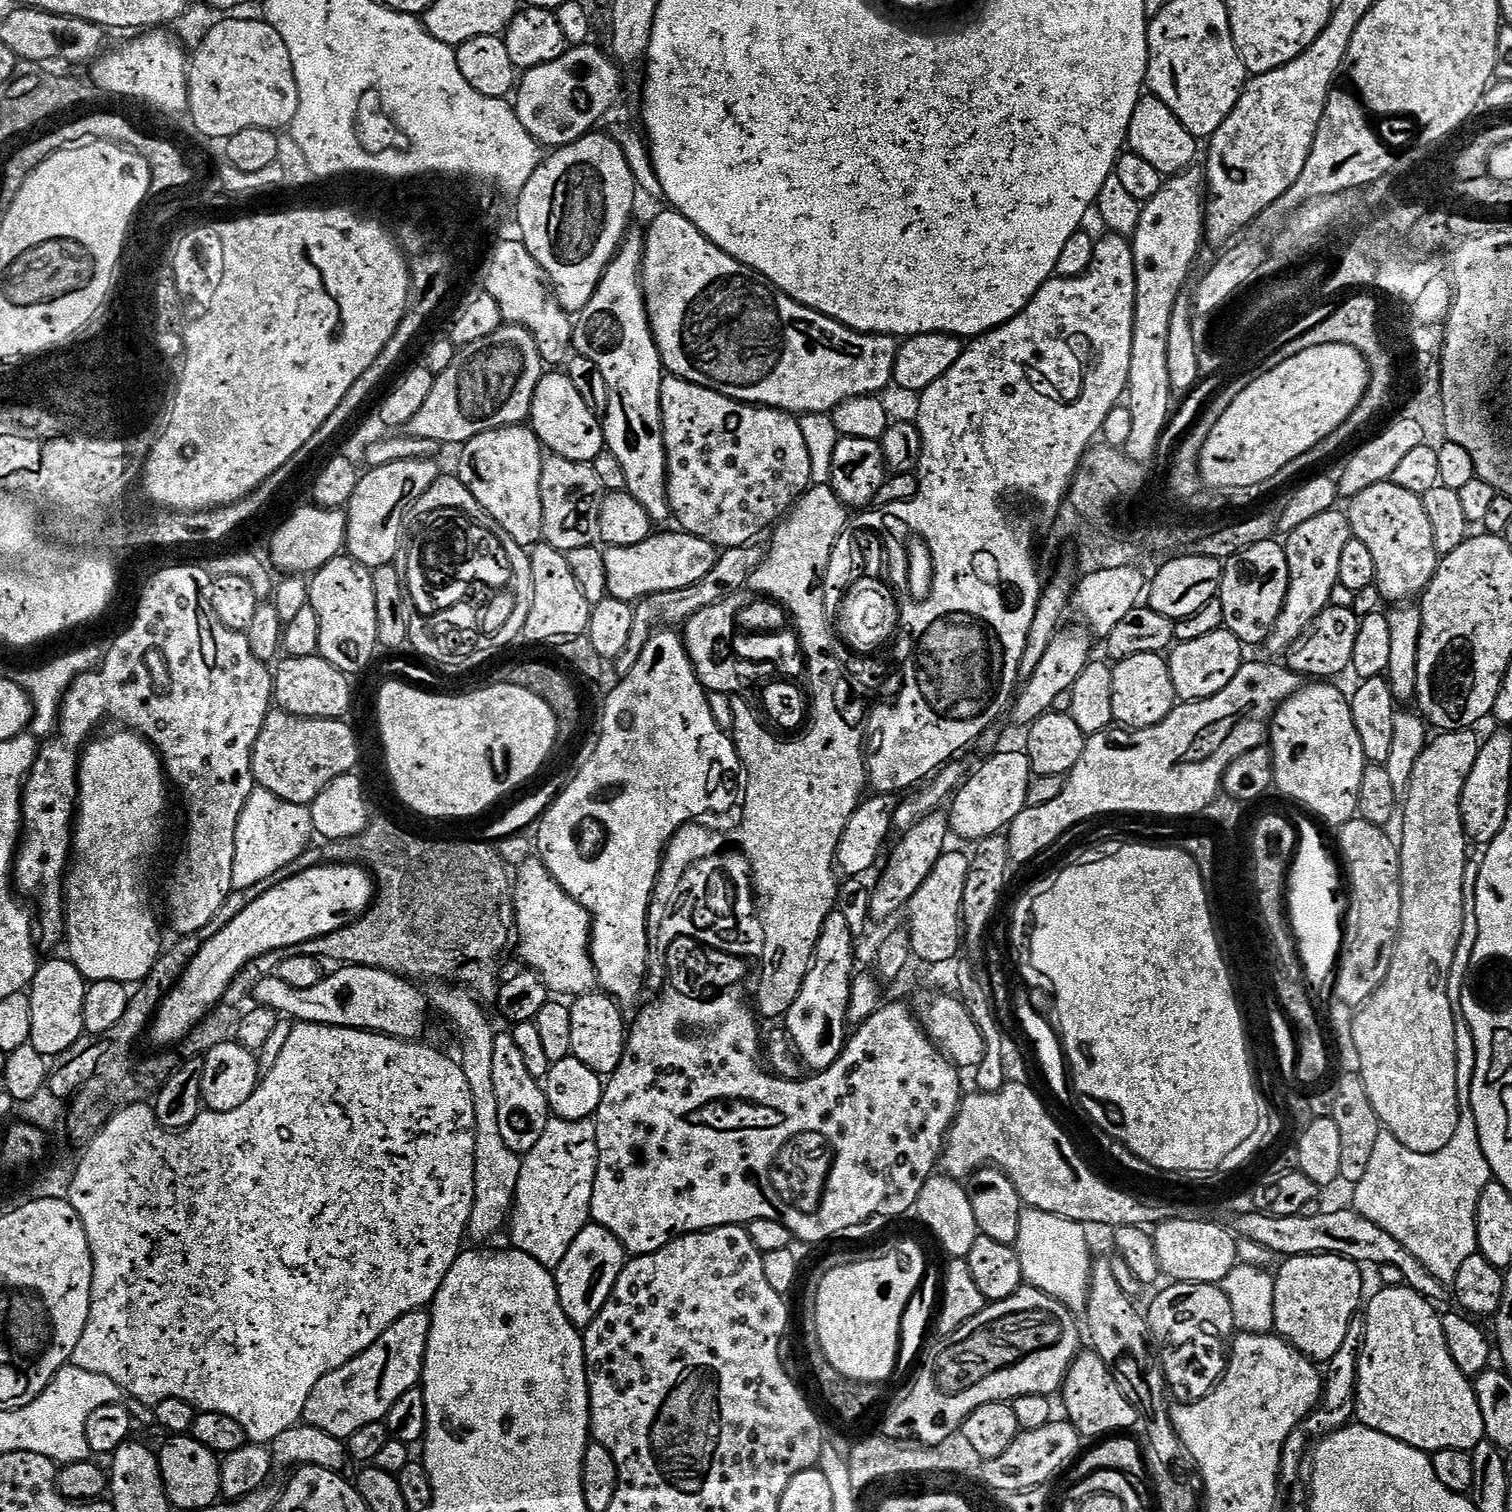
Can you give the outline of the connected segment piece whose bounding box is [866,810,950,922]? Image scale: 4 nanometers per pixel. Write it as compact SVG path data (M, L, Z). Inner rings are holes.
M942 810L932 812L917 820L914 827L907 829L900 842L891 852L886 866L874 888L869 893L868 916L876 922L884 922L900 913L924 884L937 860L945 852L947 838L950 838L949 815ZM946 844L946 845L945 845Z

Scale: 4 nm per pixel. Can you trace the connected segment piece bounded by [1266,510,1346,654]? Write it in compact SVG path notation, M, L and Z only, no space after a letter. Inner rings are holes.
M1340 510L1323 512L1310 522L1302 522L1283 541L1284 567L1288 570L1288 589L1276 624L1266 639L1266 647L1272 652L1287 653L1302 630L1314 620L1319 612L1329 607L1332 588L1337 587L1336 571L1340 552L1346 547L1345 513ZM1345 538L1345 540L1344 540ZM1288 540L1288 541L1286 541Z

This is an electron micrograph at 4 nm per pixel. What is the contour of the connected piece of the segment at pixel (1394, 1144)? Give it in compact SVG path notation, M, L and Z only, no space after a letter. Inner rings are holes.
M1469 862L1464 867L1464 881L1462 882L1462 938L1458 942L1458 950L1454 954L1454 966L1450 966L1450 982L1448 993L1450 994L1450 1011L1454 1013L1454 1046L1458 1050L1458 1102L1460 1103L1460 1121L1454 1138L1442 1149L1434 1154L1418 1154L1414 1150L1406 1150L1394 1134L1381 1130L1378 1134L1378 1143L1370 1157L1370 1167L1362 1182L1354 1186L1356 1192L1352 1196L1351 1203L1355 1211L1365 1216L1370 1222L1382 1226L1390 1238L1398 1238L1414 1258L1418 1260L1445 1286L1455 1285L1458 1278L1458 1270L1462 1270L1462 1262L1466 1258L1477 1255L1476 1243L1476 1211L1478 1210L1479 1196L1485 1190L1488 1183L1494 1180L1492 1168L1486 1162L1486 1154L1480 1145L1478 1138L1478 1126L1472 1109L1472 1079L1474 1078L1474 1064L1476 1062L1476 1047L1474 1046L1474 1034L1470 1034L1470 1026L1464 1017L1462 1002L1464 995L1460 993L1460 987L1464 985L1466 970L1470 966L1470 954L1474 954L1474 946L1478 942L1478 914L1476 913L1476 887L1478 886L1479 863Z

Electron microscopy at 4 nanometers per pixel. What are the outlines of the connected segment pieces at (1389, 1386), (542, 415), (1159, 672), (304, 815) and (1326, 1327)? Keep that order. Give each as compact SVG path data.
M1381 1287L1380 1293L1369 1299L1366 1311L1363 1313L1364 1345L1360 1348L1360 1361L1358 1362L1358 1378L1356 1379L1356 1420L1365 1424L1370 1430L1378 1430L1378 1434L1386 1434L1390 1438L1398 1438L1398 1442L1406 1442L1406 1446L1414 1446L1426 1453L1441 1452L1442 1450L1462 1450L1471 1452L1482 1443L1485 1443L1483 1416L1479 1410L1478 1398L1475 1397L1473 1381L1454 1366L1454 1358L1450 1358L1450 1350L1446 1346L1446 1334L1442 1330L1442 1319L1434 1309L1433 1301L1419 1296L1414 1290L1406 1287L1387 1288Z
M547 371L539 380L531 400L529 421L541 445L551 455L566 458L567 461L593 463L605 449L606 441L601 419L590 414L568 376L561 371Z
M1159 652L1154 654L1134 654L1134 658L1115 661L1112 670L1112 707L1113 721L1120 728L1135 730L1149 728L1170 715L1178 703L1176 691L1170 682L1168 661Z
M259 786L253 788L250 798L246 798L246 806L242 806L238 830L234 834L233 889L259 889L265 882L279 877L282 866L296 864L313 840L312 809L309 805L286 802L270 794L270 790Z
M1290 1256L1283 1261L1284 1264L1280 1268L1280 1272L1275 1273L1276 1285L1274 1286L1274 1318L1276 1319L1275 1331L1283 1336L1292 1347L1299 1350L1299 1352L1307 1356L1313 1362L1327 1362L1330 1358L1334 1358L1334 1354L1338 1354L1342 1342L1346 1342L1346 1330L1352 1328L1353 1320L1357 1319L1358 1313L1362 1308L1362 1301L1364 1296L1364 1276L1362 1273L1361 1265L1355 1264L1353 1260L1347 1260L1341 1256Z

